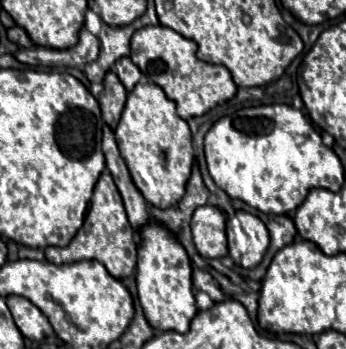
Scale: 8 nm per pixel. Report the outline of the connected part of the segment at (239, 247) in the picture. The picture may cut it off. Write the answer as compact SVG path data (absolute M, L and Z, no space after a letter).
M239 210L226 223L226 235L230 257L242 267L256 267L270 243L266 225L253 214Z

